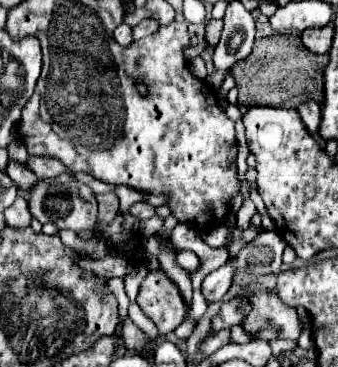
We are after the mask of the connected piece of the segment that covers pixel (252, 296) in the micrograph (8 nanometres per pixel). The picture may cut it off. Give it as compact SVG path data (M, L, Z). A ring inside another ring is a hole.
M254 286L250 292L244 294L252 304L252 312L244 324L246 332L256 332L256 338L268 342L274 338L288 338L298 342L302 334L302 324L296 314L296 308L286 306L264 286Z

